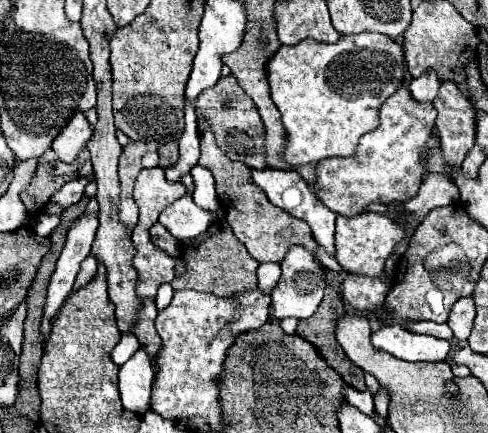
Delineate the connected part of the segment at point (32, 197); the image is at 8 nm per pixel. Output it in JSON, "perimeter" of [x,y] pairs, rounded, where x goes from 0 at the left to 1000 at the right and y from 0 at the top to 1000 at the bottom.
{"perimeter":[[[80,376],[76,400],[72,400],[64,427],[59,427],[59,432],[47,441],[47,450],[43,450],[43,464],[51,469],[51,478],[55,478],[55,487],[59,487],[64,497],[76,497],[80,487],[88,487],[92,473],[100,469],[100,455],[105,455],[113,441],[121,441],[137,418],[162,409],[158,395],[145,400],[145,404],[121,409],[121,404],[109,400],[109,390],[113,390],[109,376]]]}

